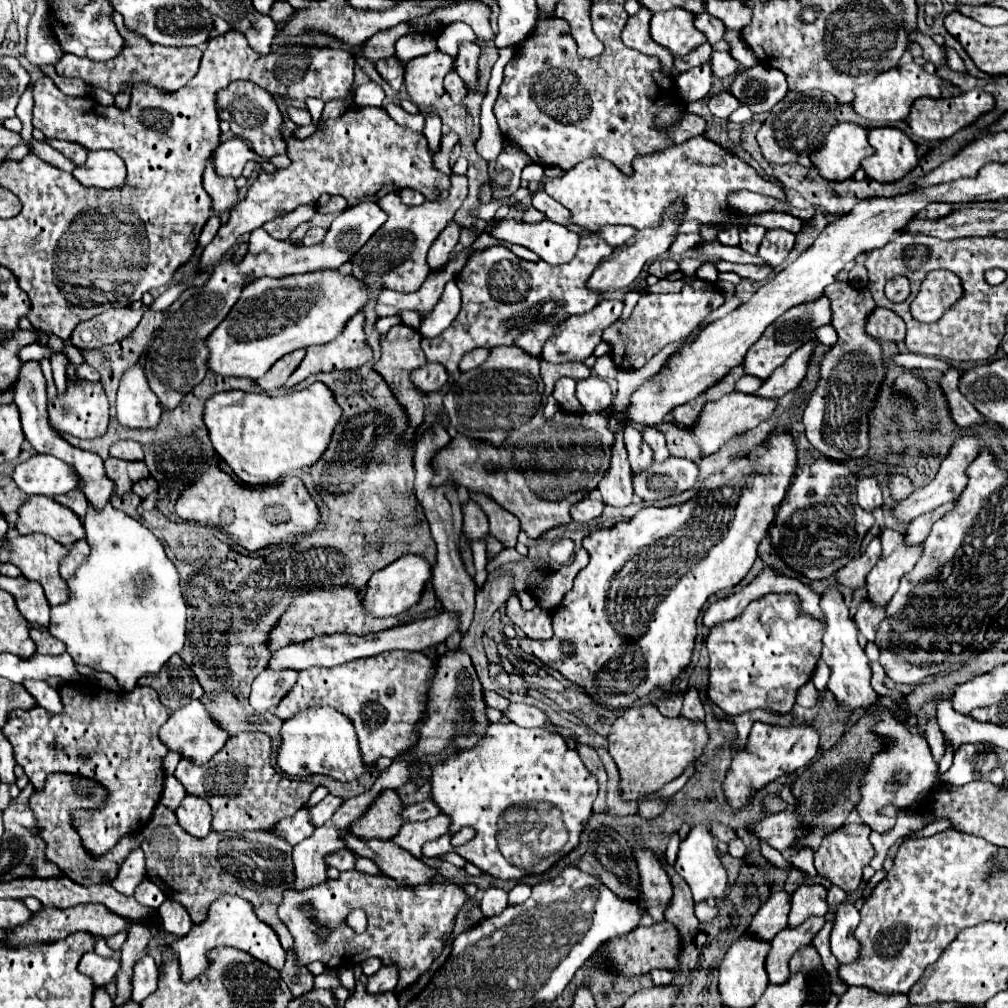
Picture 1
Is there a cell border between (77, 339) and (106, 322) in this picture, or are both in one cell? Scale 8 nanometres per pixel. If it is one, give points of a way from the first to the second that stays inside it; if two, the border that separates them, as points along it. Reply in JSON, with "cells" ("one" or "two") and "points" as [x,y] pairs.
{"cells":"one","points":[[76,333]]}

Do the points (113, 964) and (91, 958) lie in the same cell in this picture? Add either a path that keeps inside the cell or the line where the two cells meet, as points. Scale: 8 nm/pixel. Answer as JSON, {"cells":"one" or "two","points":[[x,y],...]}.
{"cells":"one","points":[[102,964]]}

